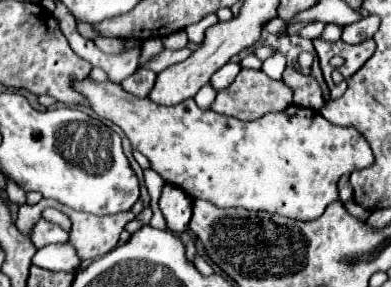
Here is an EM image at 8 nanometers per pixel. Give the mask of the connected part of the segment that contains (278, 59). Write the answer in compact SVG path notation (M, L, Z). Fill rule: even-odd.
M273 54L271 58L267 58L267 62L263 62L263 72L273 80L281 80L283 70L285 70L285 56L283 54Z

